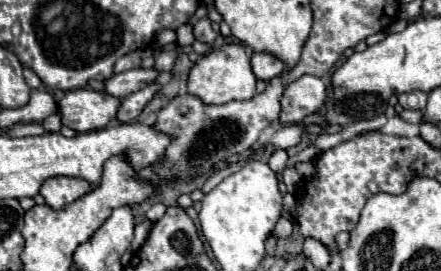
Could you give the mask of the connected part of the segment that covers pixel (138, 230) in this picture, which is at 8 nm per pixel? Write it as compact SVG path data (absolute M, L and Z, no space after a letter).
M147 220L137 222L137 226L135 226L135 238L133 238L133 244L131 244L131 250L133 250L133 252L139 250L141 244L147 240L149 230L151 230L151 222L147 222Z

